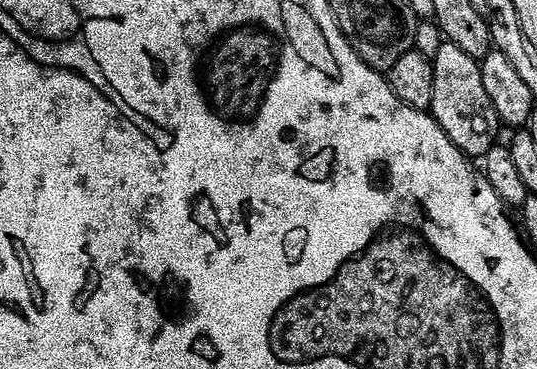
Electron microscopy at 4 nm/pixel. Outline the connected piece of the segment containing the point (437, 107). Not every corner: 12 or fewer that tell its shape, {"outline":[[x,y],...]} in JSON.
{"outline":[[442,40],[428,112],[470,159],[498,140],[478,58]]}

